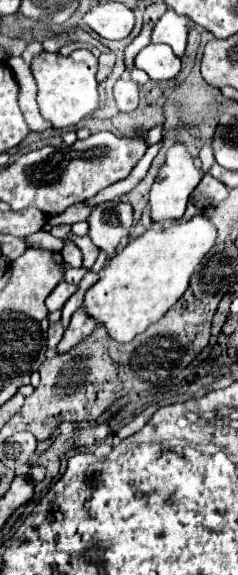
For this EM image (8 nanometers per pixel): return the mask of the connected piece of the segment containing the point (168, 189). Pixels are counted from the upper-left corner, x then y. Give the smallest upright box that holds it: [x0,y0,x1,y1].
[150,142,202,222]

